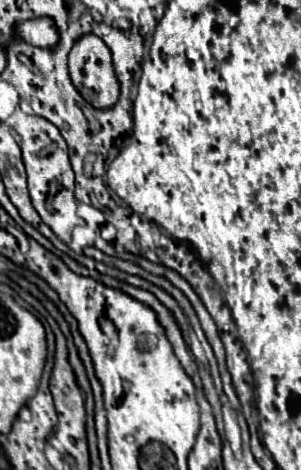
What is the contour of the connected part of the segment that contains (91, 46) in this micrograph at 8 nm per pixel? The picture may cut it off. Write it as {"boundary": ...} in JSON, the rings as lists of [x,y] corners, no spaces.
{"boundary":[[[83,34],[69,52],[69,74],[75,84],[75,88],[81,92],[81,96],[91,102],[95,108],[111,108],[119,98],[119,82],[115,78],[111,52],[107,44],[95,36],[95,34]]]}

